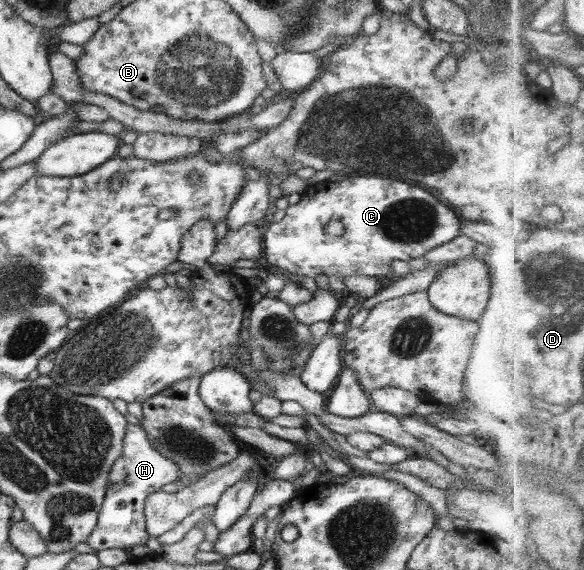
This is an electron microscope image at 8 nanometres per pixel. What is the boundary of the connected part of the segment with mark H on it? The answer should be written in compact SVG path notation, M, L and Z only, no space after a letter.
M129 425L123 437L122 456L112 465L108 474L108 487L97 516L94 532L86 543L94 549L120 548L128 550L144 545L149 534L145 529L144 505L150 493L158 491L180 479L180 467L172 459L166 459L153 449L146 431L138 425Z

